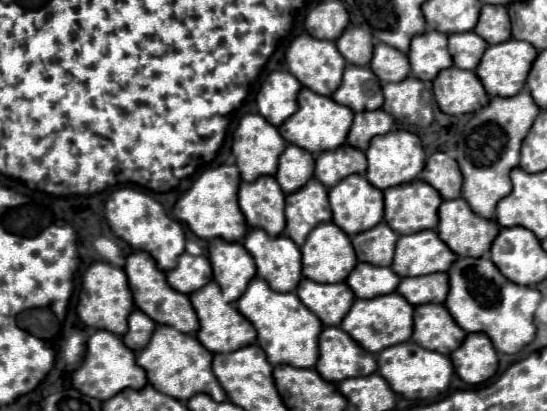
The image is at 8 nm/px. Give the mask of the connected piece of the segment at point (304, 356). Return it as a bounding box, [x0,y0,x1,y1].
[236,276,322,368]

